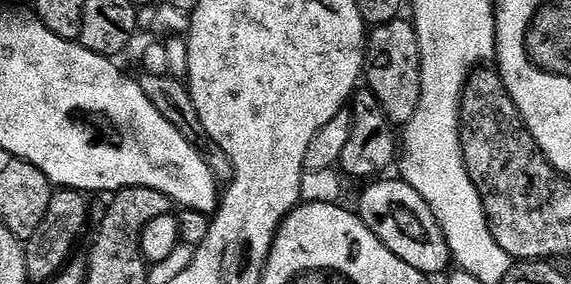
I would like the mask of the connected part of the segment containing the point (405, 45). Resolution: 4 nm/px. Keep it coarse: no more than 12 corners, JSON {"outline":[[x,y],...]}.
{"outline":[[403,18],[368,35],[368,87],[393,126],[420,101],[420,46]]}

